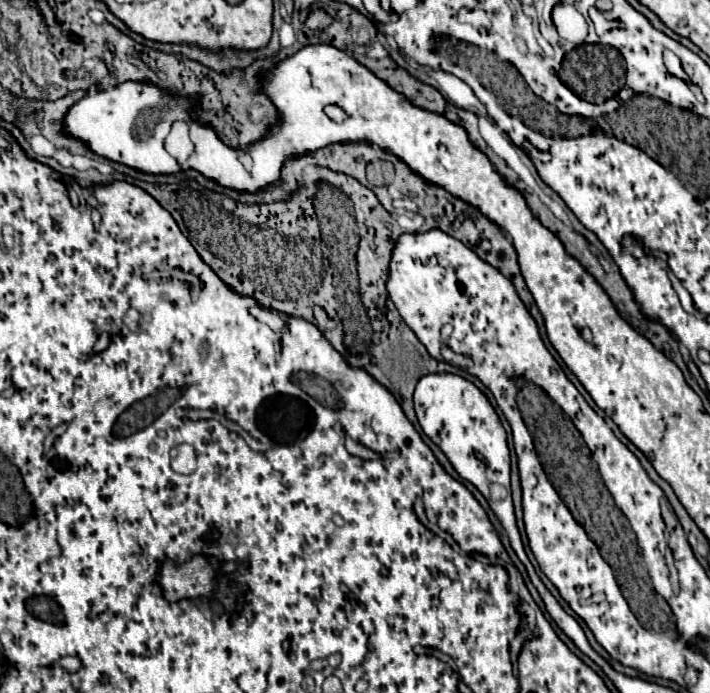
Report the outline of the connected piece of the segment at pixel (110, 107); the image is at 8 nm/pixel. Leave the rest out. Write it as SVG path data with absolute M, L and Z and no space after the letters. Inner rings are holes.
M127 81L117 87L99 91L93 97L83 97L71 105L63 117L63 135L79 139L95 155L117 161L131 169L155 175L172 174L172 170L167 170L167 167L173 165L173 159L163 149L163 139L175 121L185 119L183 107L189 107L189 101L171 97L171 93L155 89L155 85Z

